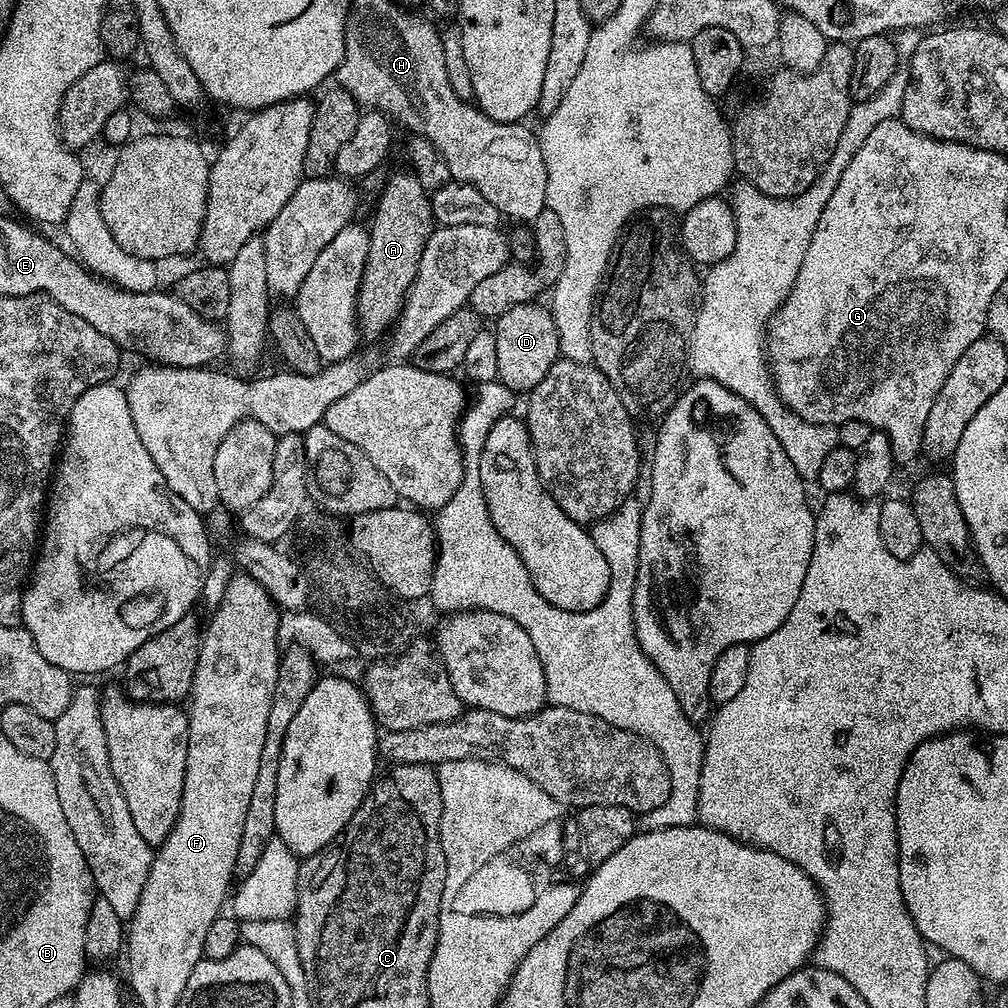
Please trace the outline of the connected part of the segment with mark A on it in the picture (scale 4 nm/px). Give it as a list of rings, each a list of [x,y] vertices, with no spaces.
[[[407,171],[396,172],[385,182],[368,228],[368,253],[356,299],[356,323],[361,333],[372,340],[380,335],[381,339],[399,318],[434,227],[429,189],[415,171]]]

